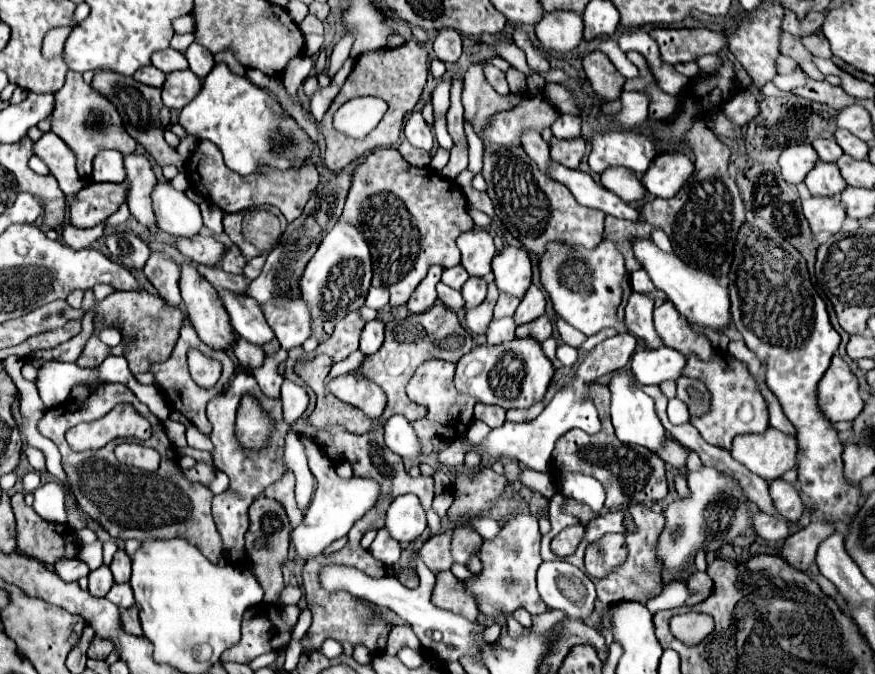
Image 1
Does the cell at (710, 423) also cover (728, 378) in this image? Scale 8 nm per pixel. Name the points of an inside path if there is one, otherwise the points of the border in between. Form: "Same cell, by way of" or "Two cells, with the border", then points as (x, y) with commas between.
Same cell, by way of (712, 419), (716, 384)

